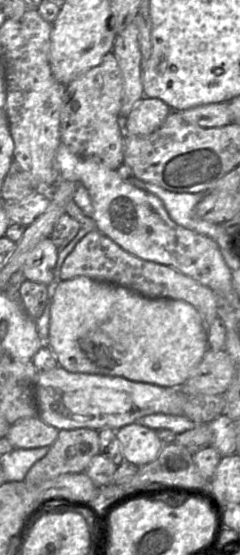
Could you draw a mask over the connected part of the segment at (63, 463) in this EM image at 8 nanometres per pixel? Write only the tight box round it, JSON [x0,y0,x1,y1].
[24,428,99,484]

